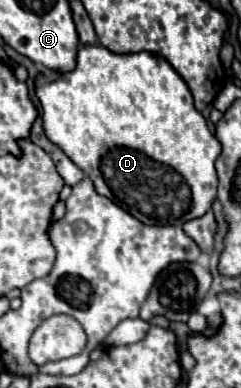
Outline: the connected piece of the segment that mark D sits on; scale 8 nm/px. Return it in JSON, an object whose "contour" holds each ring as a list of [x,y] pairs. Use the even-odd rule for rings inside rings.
{"contour":[[[82,46],[72,72],[56,74],[46,70],[38,76],[36,96],[42,104],[48,140],[60,146],[86,172],[98,194],[110,196],[114,204],[116,196],[124,196],[124,210],[136,220],[142,220],[142,224],[182,226],[186,220],[200,218],[212,210],[218,194],[216,160],[222,146],[208,130],[204,116],[194,108],[186,82],[162,56],[150,52],[114,54],[104,46]]]}

